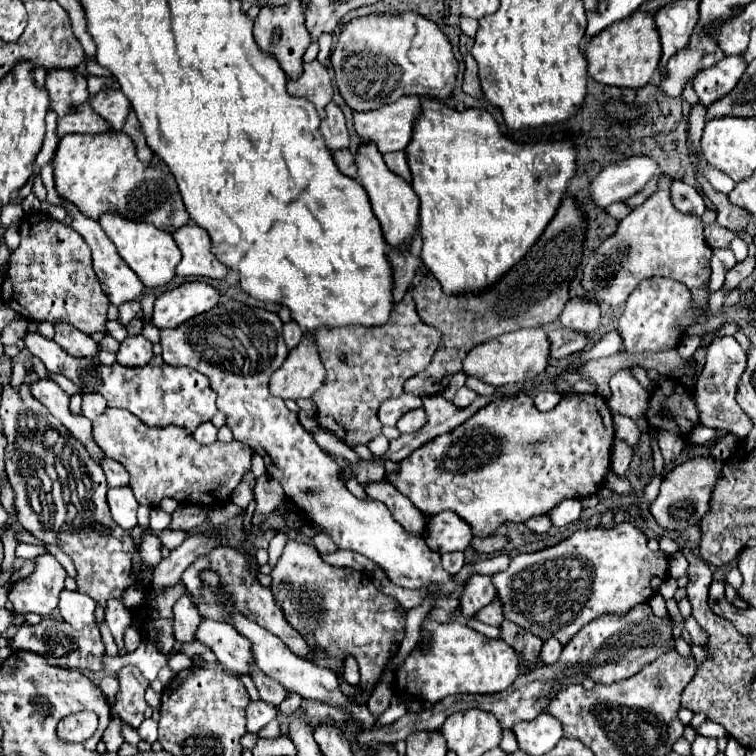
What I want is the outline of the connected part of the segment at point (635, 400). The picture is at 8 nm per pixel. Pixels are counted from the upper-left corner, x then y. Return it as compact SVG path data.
M619 370L611 376L611 400L607 402L609 410L615 414L625 414L629 418L641 418L645 414L649 392L633 378L629 370Z

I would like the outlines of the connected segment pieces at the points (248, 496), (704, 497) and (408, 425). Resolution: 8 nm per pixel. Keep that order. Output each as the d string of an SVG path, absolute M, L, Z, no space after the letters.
M249 472L249 474L245 474L245 478L241 480L241 486L237 486L237 492L233 492L233 498L231 498L231 500L233 500L237 506L247 508L247 506L255 500L253 488L255 488L255 478L253 478L253 474Z
M705 456L705 458L687 460L665 474L659 496L649 506L649 512L655 516L655 520L663 528L685 530L685 528L697 524L709 512L709 500L713 494L713 486L721 480L721 476L723 476L723 460L719 460L719 458Z
M415 408L415 410L409 410L407 414L401 416L401 420L397 422L397 428L405 434L409 432L417 432L419 428L423 428L427 422L427 412L425 408Z

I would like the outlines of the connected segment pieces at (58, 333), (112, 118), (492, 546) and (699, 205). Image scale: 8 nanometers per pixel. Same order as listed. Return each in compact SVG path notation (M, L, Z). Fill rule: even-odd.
M57 322L55 326L55 338L53 338L65 352L75 354L75 356L87 356L93 358L99 348L97 344L91 340L91 336L79 332L75 326L71 326L69 322Z
M101 88L97 94L91 94L87 102L115 130L121 130L125 122L125 114L129 114L129 108L131 108L127 96L115 88Z
M493 534L487 538L473 538L471 546L477 552L501 552L505 550L505 546L509 544L509 536L501 536L501 534Z
M675 180L673 186L671 186L671 200L673 200L673 206L681 212L687 212L687 214L695 214L695 216L701 216L705 212L705 202L703 202L703 196L697 192L697 188L681 182L681 180Z

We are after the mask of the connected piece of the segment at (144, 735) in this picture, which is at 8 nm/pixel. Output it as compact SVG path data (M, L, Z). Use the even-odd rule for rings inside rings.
M145 718L143 722L141 722L141 726L139 726L139 736L141 736L141 740L145 740L145 742L149 742L149 744L153 744L155 740L157 740L157 722L155 720L151 720L151 718Z

